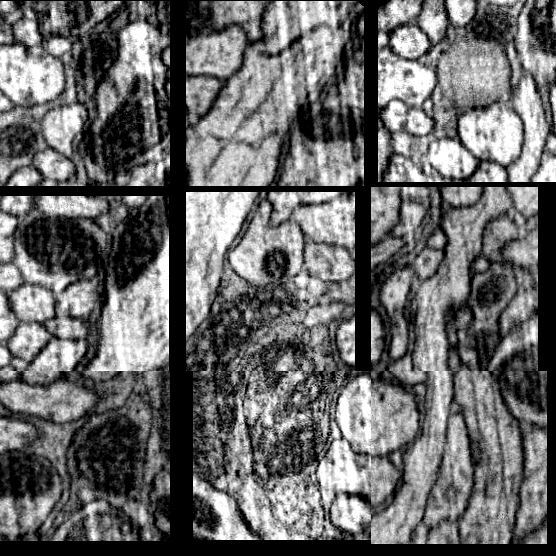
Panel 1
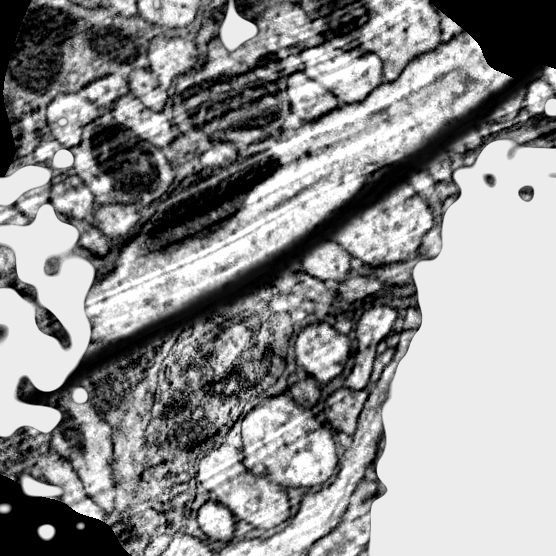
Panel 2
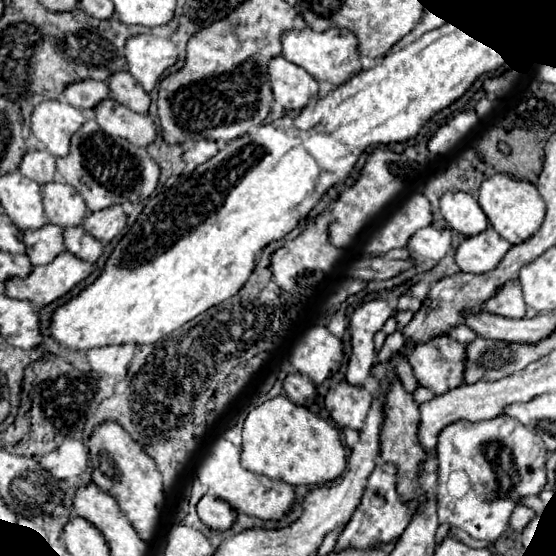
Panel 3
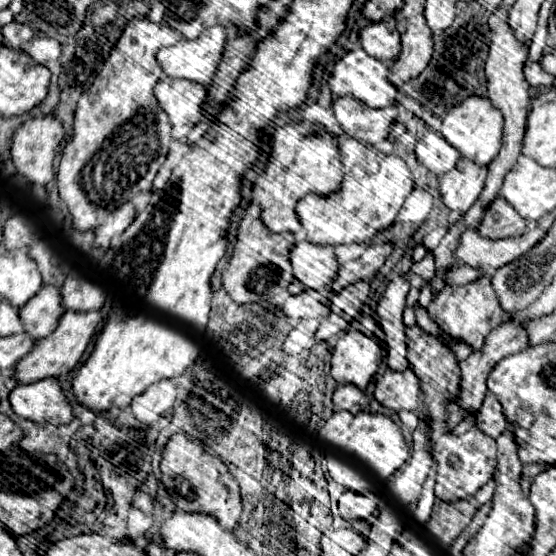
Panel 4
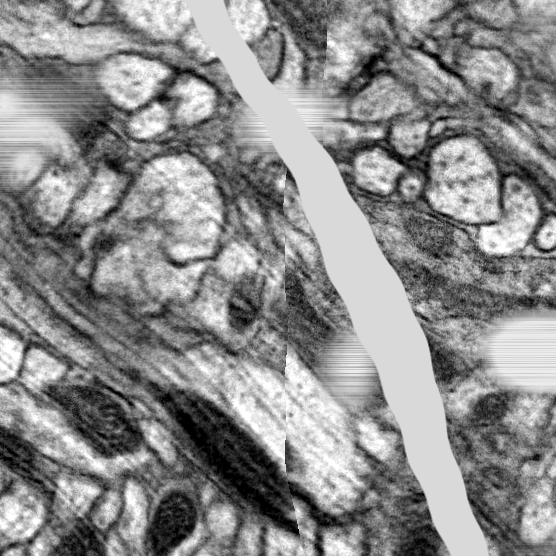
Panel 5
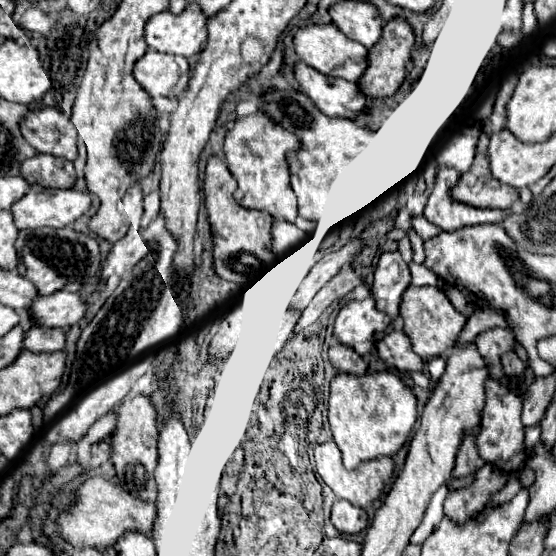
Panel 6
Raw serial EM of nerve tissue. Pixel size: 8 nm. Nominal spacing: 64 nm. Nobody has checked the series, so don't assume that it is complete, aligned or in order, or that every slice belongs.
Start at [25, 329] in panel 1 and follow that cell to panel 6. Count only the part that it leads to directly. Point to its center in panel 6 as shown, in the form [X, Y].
[1, 353]

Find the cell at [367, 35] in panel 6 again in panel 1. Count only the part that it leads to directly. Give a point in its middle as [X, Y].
[411, 42]

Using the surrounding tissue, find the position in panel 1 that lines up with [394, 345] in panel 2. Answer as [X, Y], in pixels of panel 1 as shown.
[415, 298]

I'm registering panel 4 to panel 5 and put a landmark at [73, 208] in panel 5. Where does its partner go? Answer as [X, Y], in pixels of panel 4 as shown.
[342, 92]

